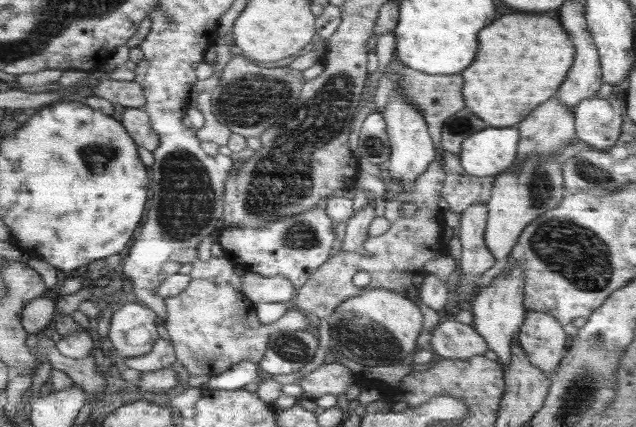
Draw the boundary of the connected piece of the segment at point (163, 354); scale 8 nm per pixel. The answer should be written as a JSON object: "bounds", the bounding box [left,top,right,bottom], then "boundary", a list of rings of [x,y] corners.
{"bounds":[120,339,177,372],"boundary":[[[158,339],[154,349],[144,355],[136,357],[120,357],[120,361],[128,369],[137,369],[140,372],[154,372],[168,369],[177,360],[173,345],[167,340]]]}

